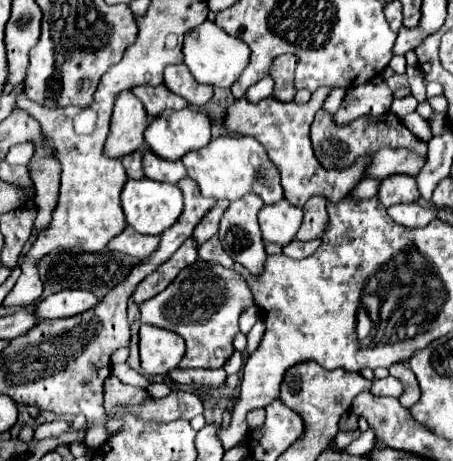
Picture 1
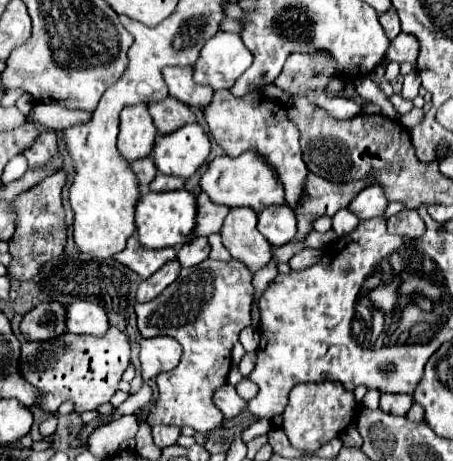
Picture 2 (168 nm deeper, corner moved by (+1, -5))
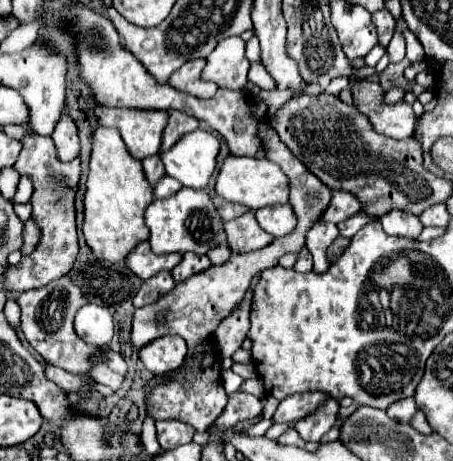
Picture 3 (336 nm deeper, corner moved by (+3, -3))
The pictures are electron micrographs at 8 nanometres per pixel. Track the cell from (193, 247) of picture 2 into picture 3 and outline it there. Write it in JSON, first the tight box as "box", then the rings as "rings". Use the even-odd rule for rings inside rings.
{"box":[171,252,211,284],"rings":[[[189,252],[189,254],[183,256],[181,264],[173,268],[171,274],[173,274],[175,284],[179,284],[181,280],[187,280],[189,276],[195,276],[197,272],[205,272],[205,268],[209,268],[209,266],[211,266],[211,262],[209,262],[207,256],[199,256],[199,254]]]}

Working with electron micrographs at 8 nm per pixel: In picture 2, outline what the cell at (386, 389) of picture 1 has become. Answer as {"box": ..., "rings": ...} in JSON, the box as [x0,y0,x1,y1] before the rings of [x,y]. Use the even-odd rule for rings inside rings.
{"box":[379,394,413,416],"rings":[[[381,394],[379,408],[387,410],[395,416],[405,416],[407,410],[411,408],[411,404],[413,404],[413,396],[409,396],[409,394]]]}

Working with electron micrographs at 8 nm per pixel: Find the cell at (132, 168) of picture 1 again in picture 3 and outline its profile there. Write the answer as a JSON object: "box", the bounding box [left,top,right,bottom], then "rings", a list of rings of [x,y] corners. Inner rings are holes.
{"box":[143,156,165,184],"rings":[[[149,156],[143,160],[143,168],[145,168],[145,176],[149,180],[149,184],[157,184],[157,180],[161,180],[165,176],[165,166],[161,164],[159,156]]]}

